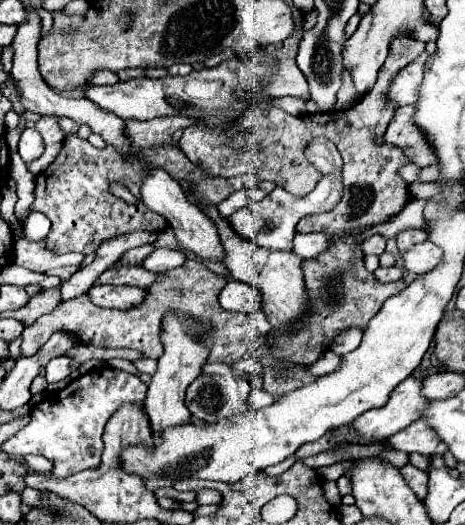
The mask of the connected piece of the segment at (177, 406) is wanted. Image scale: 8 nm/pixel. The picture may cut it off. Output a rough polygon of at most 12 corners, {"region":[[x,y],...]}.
{"region":[[165,317],[163,355],[145,399],[155,437],[191,423],[185,405],[207,347]]}

